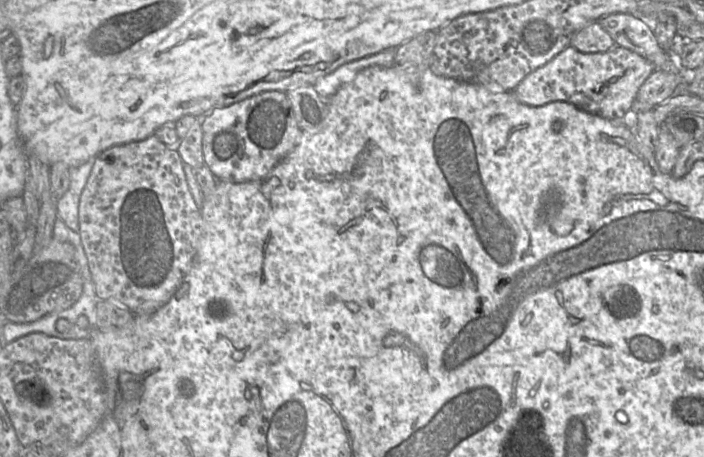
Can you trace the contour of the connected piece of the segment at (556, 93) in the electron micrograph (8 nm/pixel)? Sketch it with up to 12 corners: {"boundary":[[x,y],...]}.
{"boundary":[[618,45],[566,47],[510,91],[622,120],[655,70]]}

